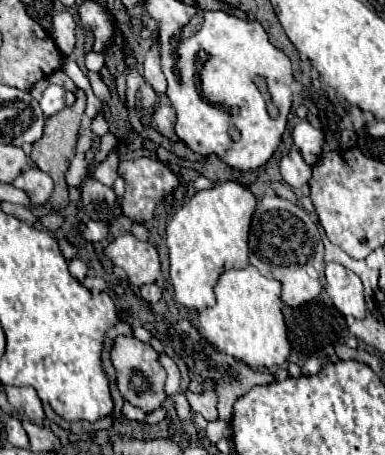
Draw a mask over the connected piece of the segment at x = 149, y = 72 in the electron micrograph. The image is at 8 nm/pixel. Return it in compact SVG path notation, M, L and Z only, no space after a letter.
M156 43L152 45L152 49L146 55L146 61L144 61L144 79L146 79L146 83L158 95L166 93L166 77L164 77L162 69L160 69L160 51L158 51Z

